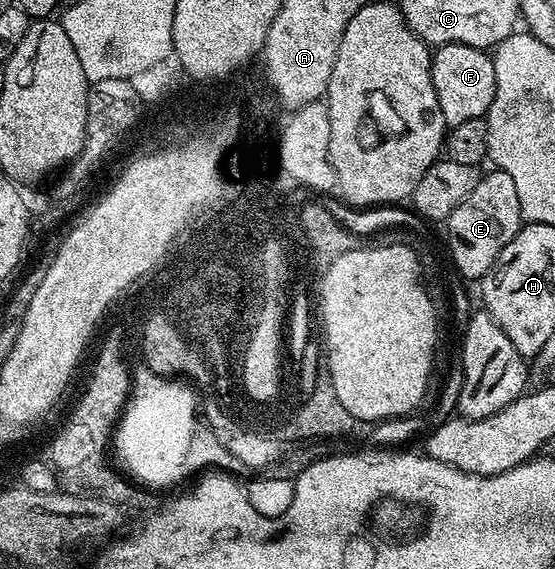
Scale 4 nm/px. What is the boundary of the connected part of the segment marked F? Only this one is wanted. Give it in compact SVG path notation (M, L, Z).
M442 45L432 54L435 95L446 126L467 123L467 119L484 117L495 99L495 63L484 49L466 45Z

